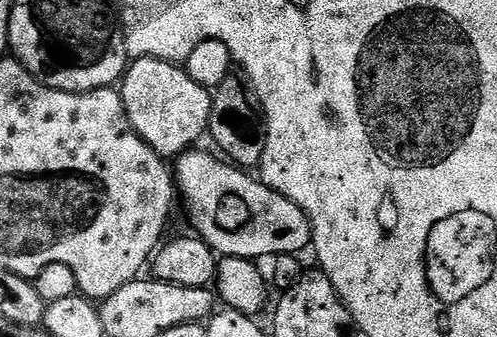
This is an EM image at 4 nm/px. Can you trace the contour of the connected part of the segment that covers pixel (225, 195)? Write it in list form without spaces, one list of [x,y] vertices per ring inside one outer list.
[[[189,149],[175,160],[174,182],[178,188],[179,198],[181,200],[184,198],[184,203],[188,206],[188,215],[196,226],[195,234],[207,242],[217,256],[242,257],[260,261],[263,255],[299,256],[300,251],[309,250],[312,247],[312,220],[301,207],[294,205],[294,201],[282,197],[282,193],[267,187],[255,174],[215,154],[214,156],[207,155],[206,152],[200,150]]]

